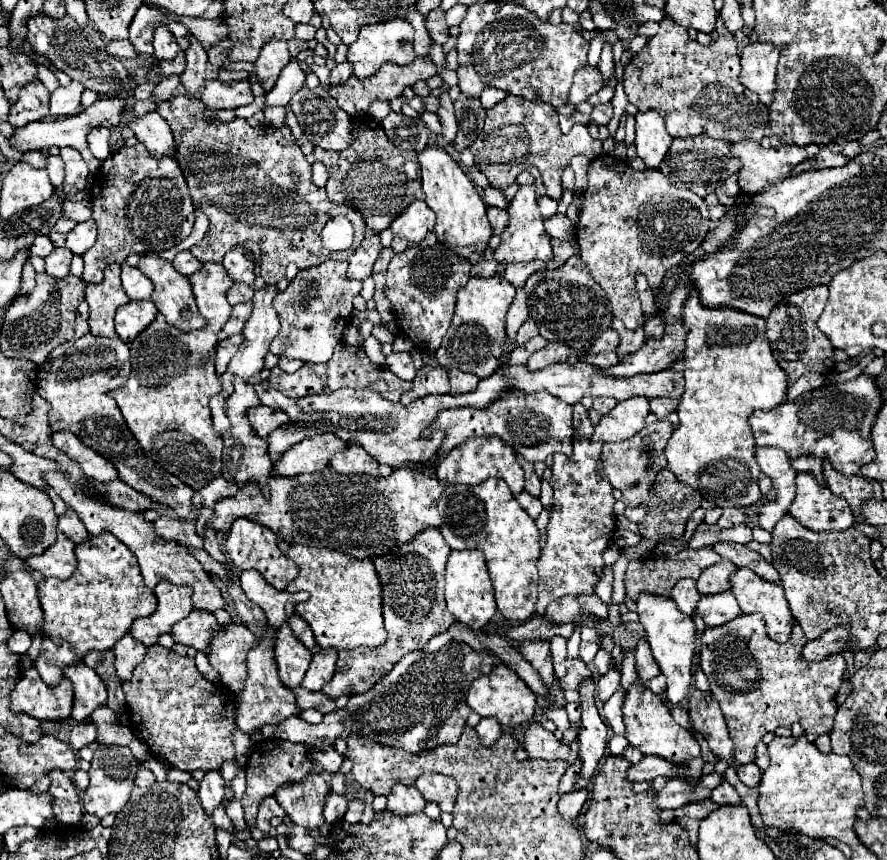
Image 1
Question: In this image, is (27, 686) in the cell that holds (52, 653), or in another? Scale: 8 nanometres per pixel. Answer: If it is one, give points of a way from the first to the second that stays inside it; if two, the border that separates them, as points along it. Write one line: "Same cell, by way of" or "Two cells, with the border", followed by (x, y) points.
Two cells, with the border (34, 666), (39, 671), (41, 678), (49, 686), (52, 686), (53, 688), (55, 688), (55, 686), (58, 686), (64, 677)

